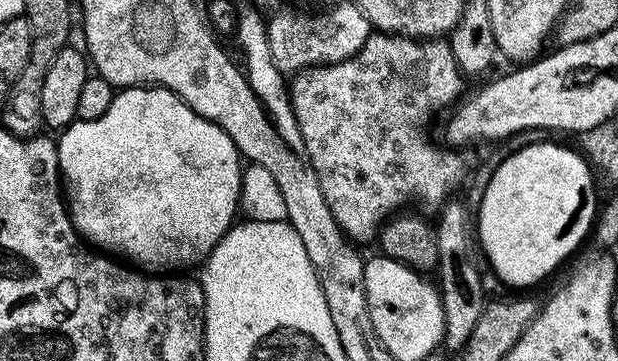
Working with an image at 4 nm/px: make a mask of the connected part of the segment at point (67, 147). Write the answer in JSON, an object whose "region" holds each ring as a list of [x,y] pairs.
{"region":[[[163,87],[121,88],[113,96],[110,111],[106,111],[106,115],[102,115],[93,121],[77,119],[67,129],[63,130],[59,134],[56,150],[60,160],[62,185],[66,190],[66,208],[68,216],[72,218],[72,226],[76,229],[76,232],[89,246],[95,247],[105,254],[115,255],[117,258],[123,259],[149,274],[172,275],[177,271],[188,271],[191,265],[197,264],[196,266],[199,266],[207,261],[210,254],[212,254],[212,248],[226,236],[228,230],[232,228],[237,220],[240,204],[242,158],[236,149],[236,145],[230,139],[230,135],[226,135],[226,131],[218,128],[213,121],[207,121],[205,117],[198,116],[185,101],[181,101],[169,89]]]}

